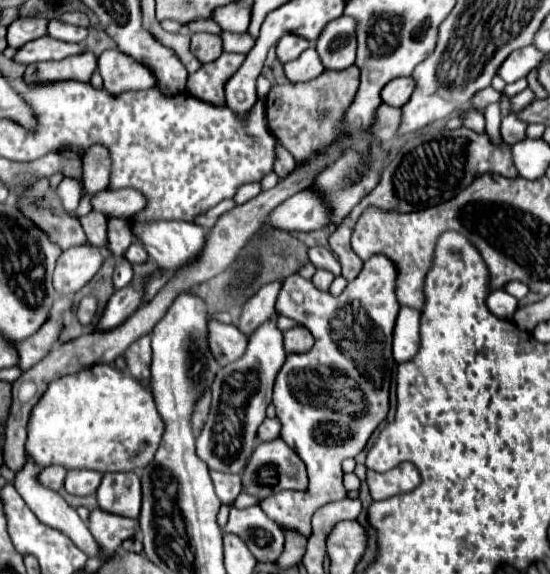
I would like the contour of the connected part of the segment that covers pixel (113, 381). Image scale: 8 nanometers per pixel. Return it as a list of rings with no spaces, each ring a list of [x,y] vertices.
[[[98,364],[78,374],[54,380],[34,406],[26,428],[26,454],[34,464],[42,468],[58,464],[66,470],[98,470],[102,474],[146,468],[152,462],[154,450],[158,448],[158,442],[162,438],[162,418],[154,406],[150,388],[142,386],[136,378],[120,372],[110,364]]]

